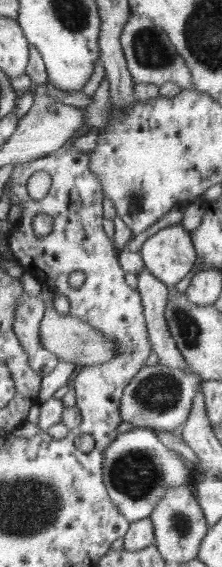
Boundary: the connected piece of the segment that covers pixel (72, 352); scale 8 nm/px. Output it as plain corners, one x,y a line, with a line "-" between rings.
49,303
41,326
41,341
44,348
56,354
62,362
72,362
77,365
93,366
103,364
116,355
115,341
107,339
89,322
85,322
72,314
59,314

